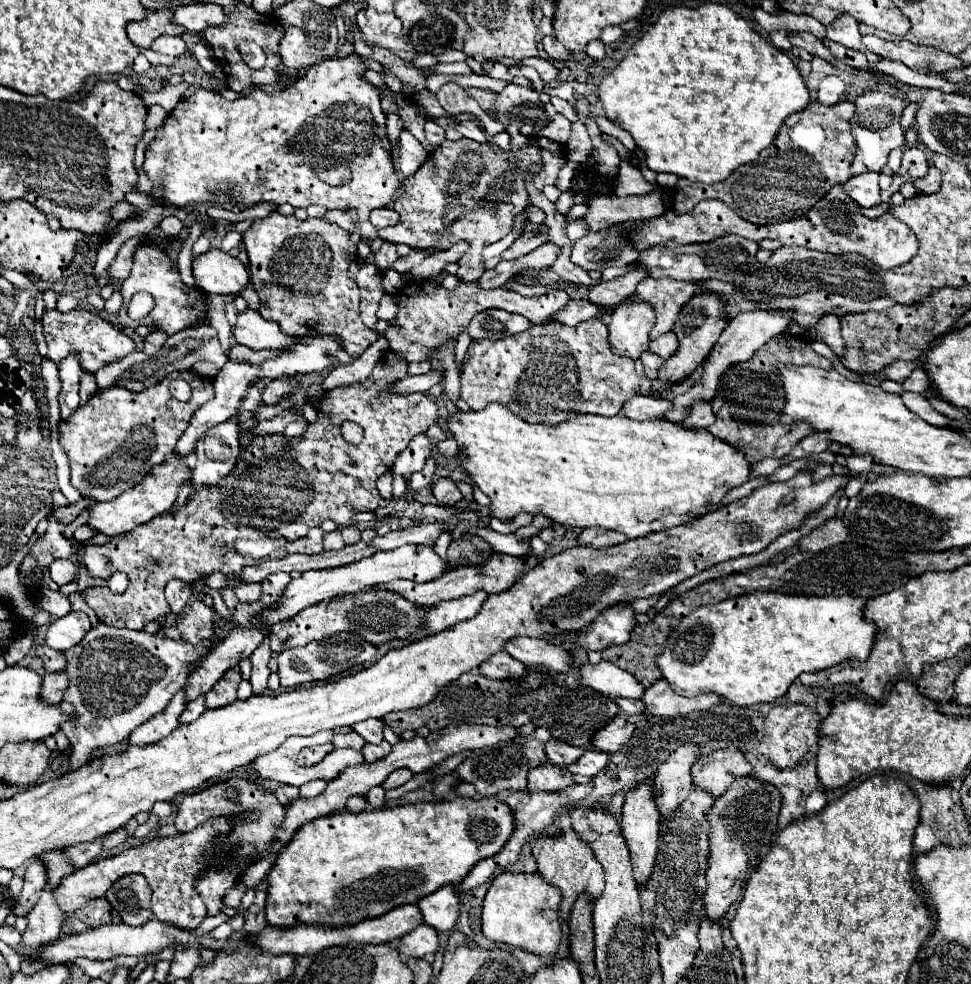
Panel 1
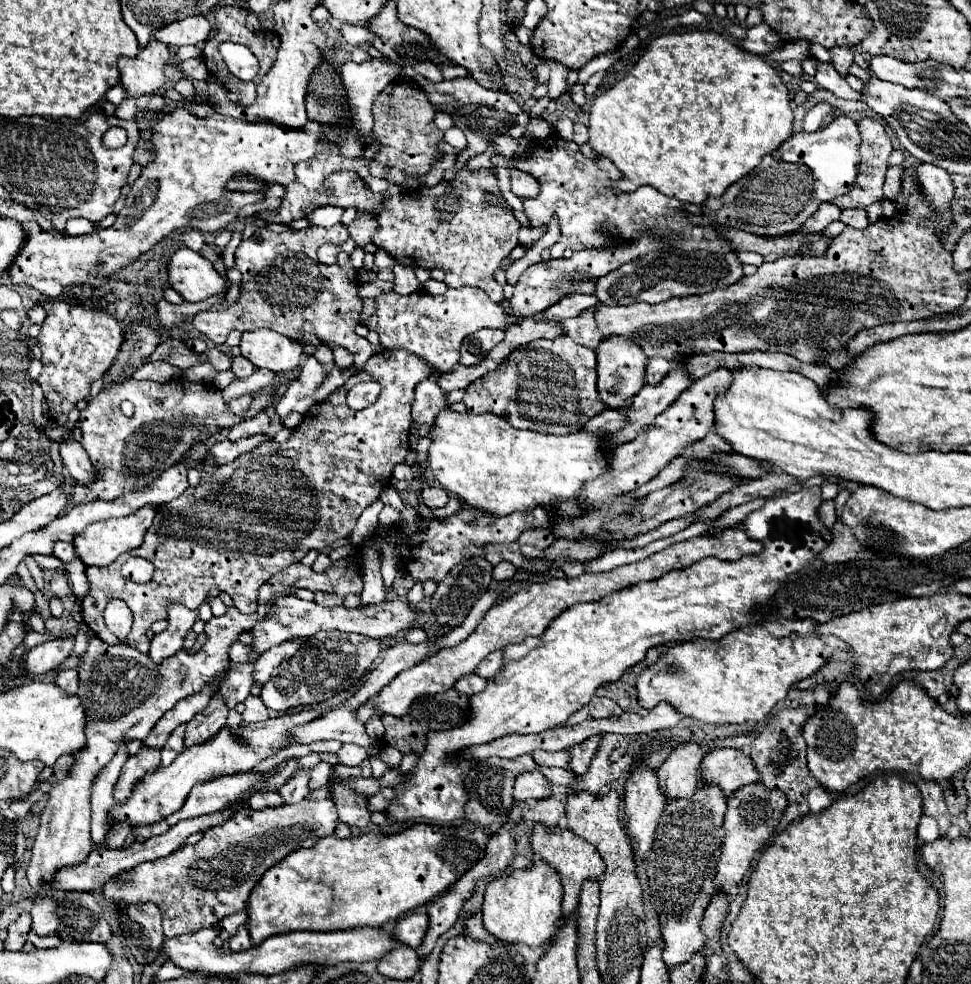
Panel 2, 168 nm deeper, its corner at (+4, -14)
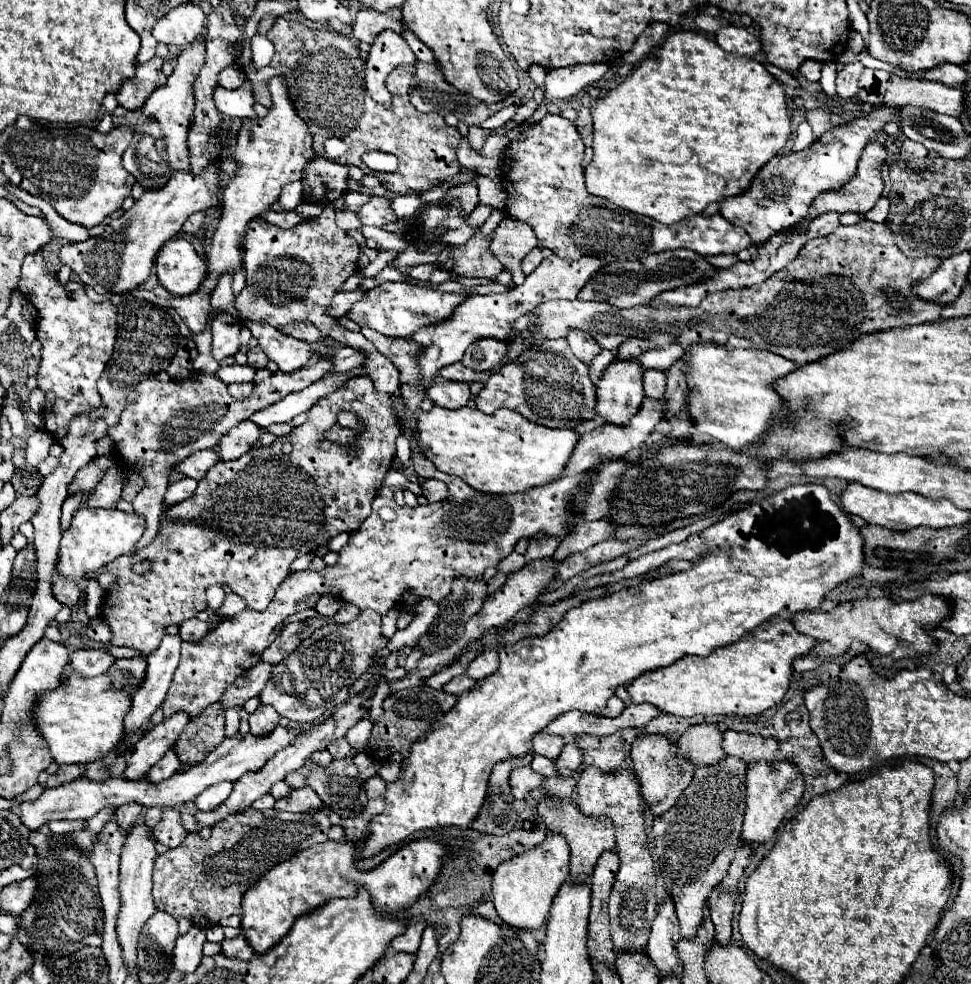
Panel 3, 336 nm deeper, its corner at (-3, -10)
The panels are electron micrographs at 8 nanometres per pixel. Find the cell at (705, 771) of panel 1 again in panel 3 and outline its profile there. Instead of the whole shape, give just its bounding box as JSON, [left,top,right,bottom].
[722,731,778,763]

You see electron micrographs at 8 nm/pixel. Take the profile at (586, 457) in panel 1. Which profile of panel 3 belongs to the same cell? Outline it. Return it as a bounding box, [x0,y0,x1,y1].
[418,405,580,493]

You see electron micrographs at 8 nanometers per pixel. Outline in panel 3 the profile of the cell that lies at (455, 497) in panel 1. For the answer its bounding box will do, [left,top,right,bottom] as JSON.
[420,479,448,503]

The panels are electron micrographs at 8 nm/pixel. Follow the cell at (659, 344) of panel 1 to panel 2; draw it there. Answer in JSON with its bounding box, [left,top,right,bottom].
[647,359,671,385]

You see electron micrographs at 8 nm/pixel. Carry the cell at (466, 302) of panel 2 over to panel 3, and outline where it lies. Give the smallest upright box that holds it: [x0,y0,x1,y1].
[348,283,474,337]

